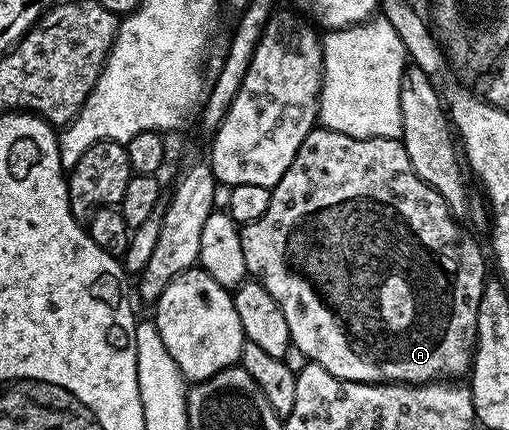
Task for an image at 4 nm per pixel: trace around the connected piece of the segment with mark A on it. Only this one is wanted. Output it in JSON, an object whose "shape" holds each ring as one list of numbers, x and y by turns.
{"shape":[[314,126,303,138,287,174,271,190,271,206,267,214,241,228,243,258,247,258,247,273,265,287,267,294,279,302,283,318,287,318,287,330,292,347,306,357,306,361,323,366,335,378,363,382,364,384,428,384,446,378,461,378,473,367,473,351,477,348,477,319,479,298,483,298,483,286,487,279,485,256,481,248,460,228,458,217,451,214,447,202,423,178,413,173,407,150,400,139,392,136,376,136,356,140,347,134,333,132,329,128]]}

